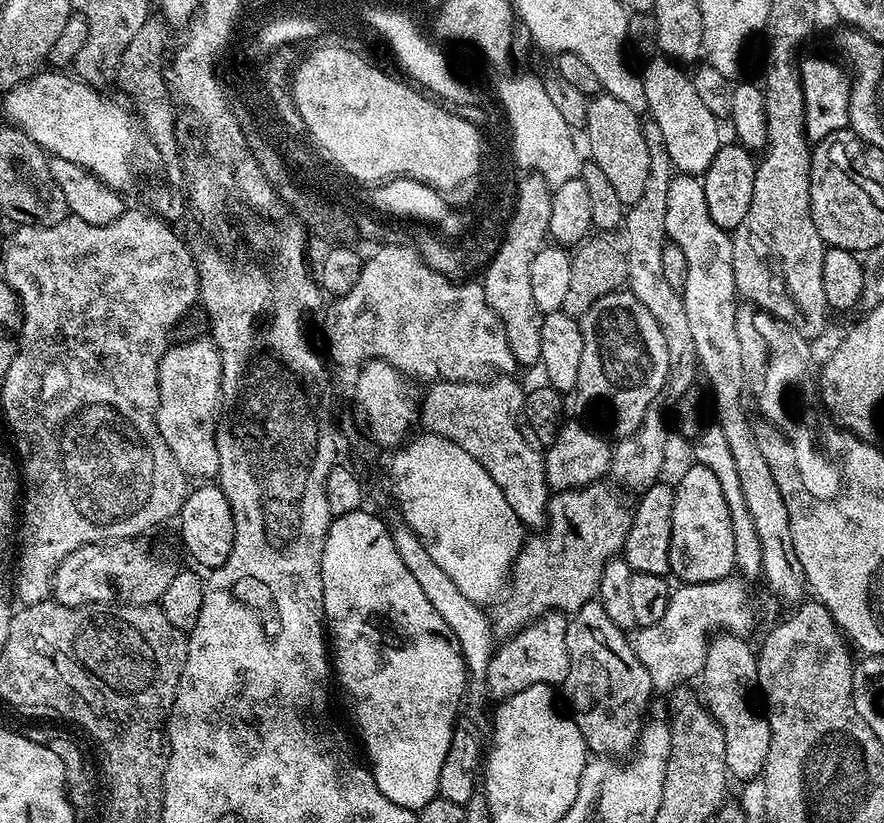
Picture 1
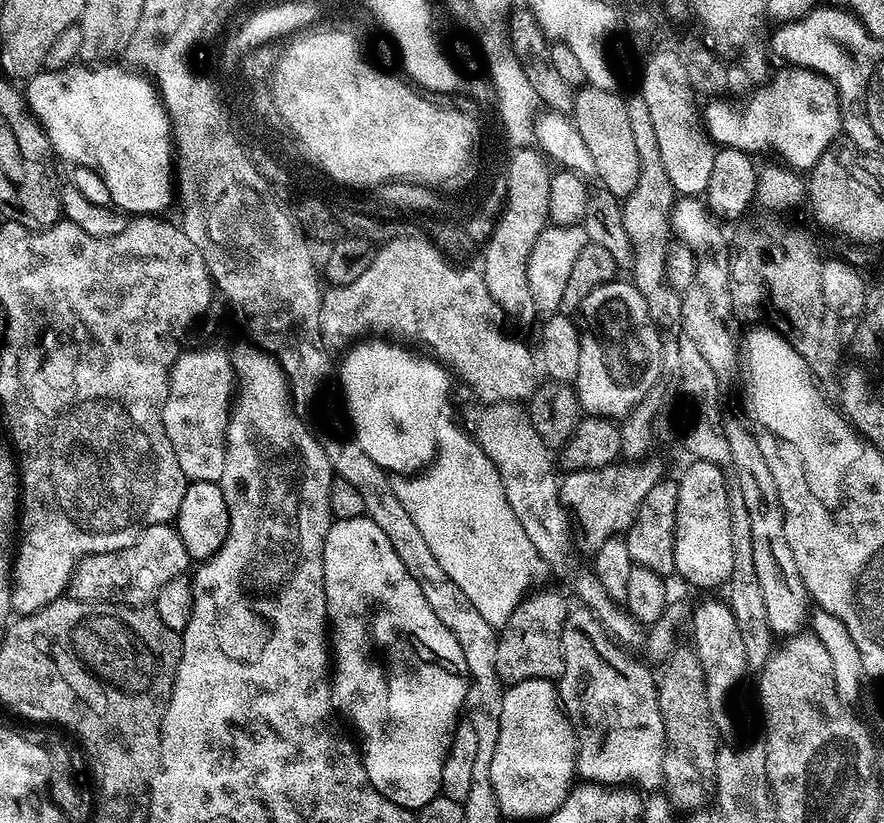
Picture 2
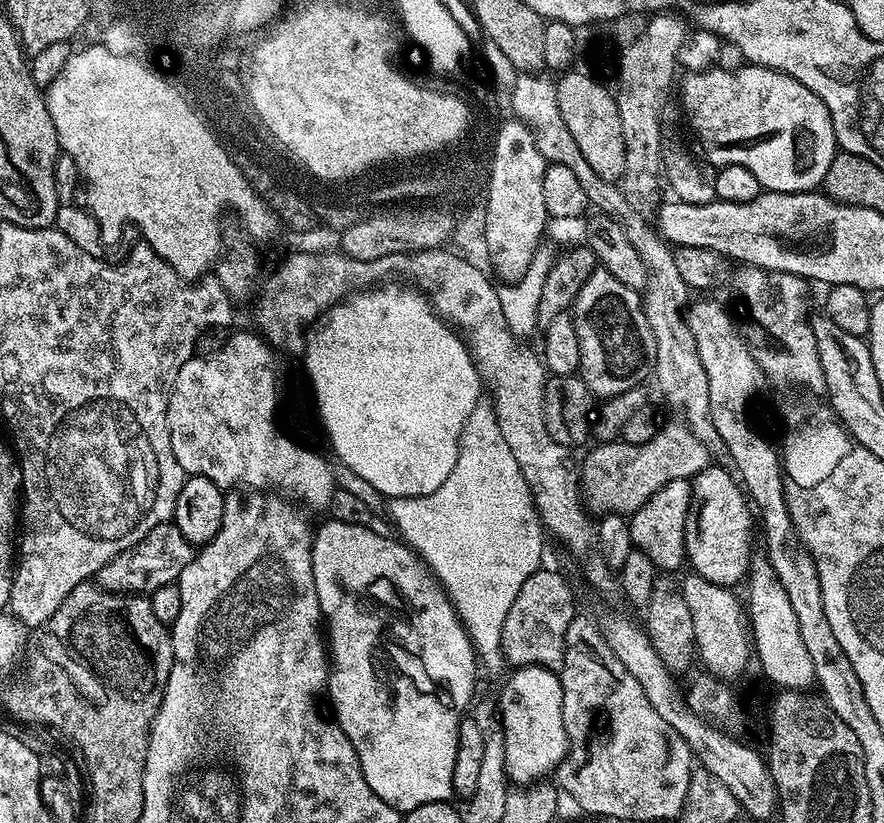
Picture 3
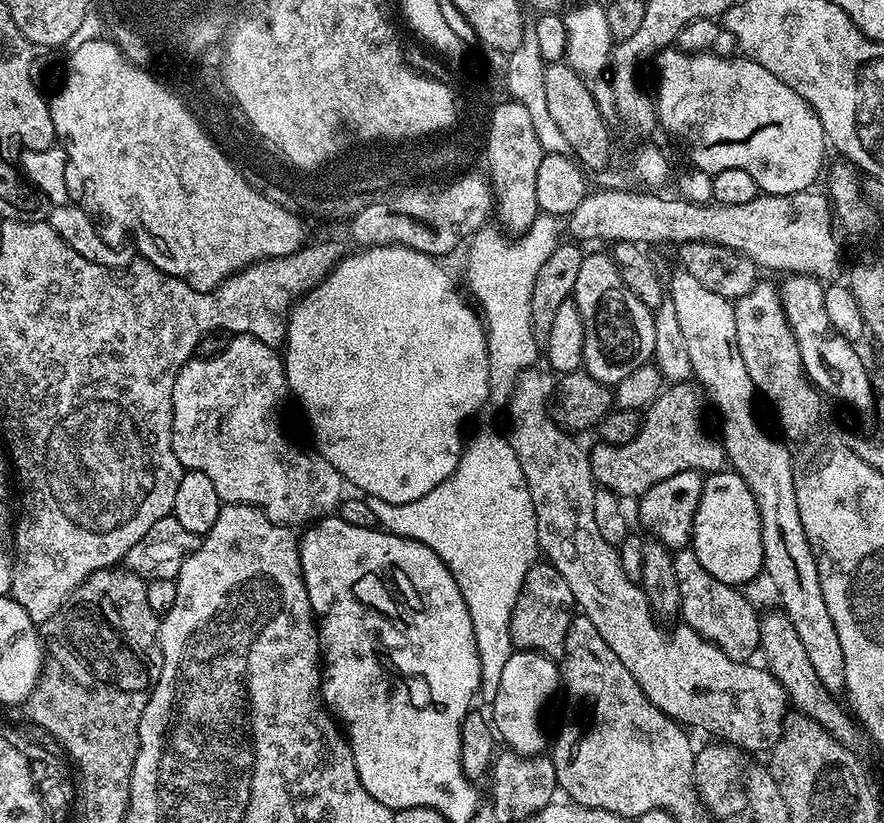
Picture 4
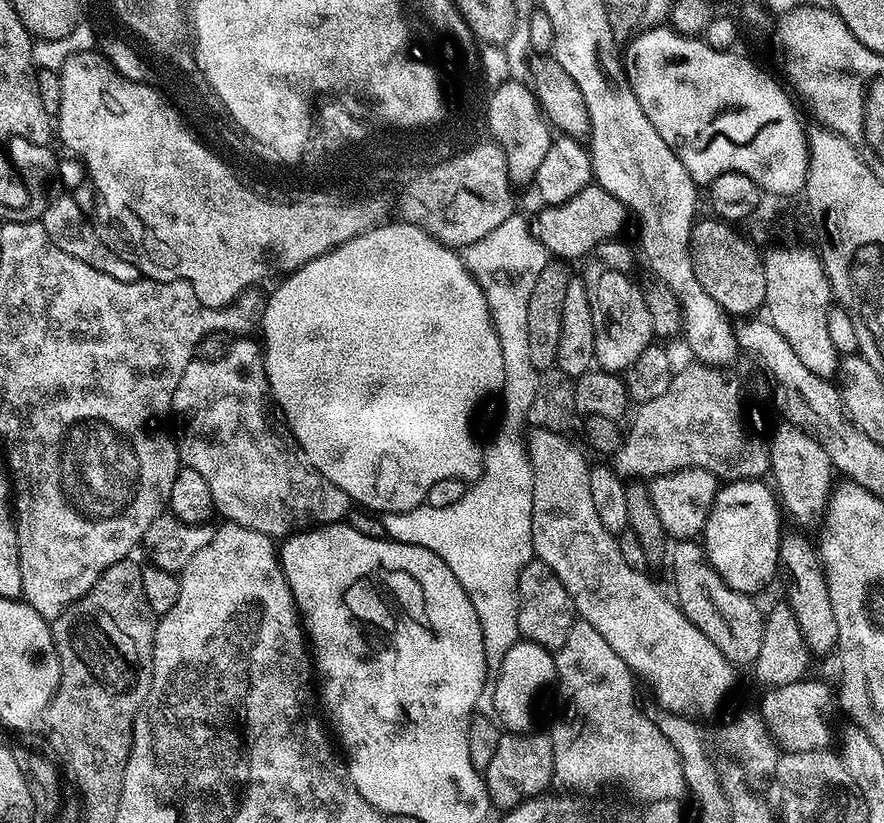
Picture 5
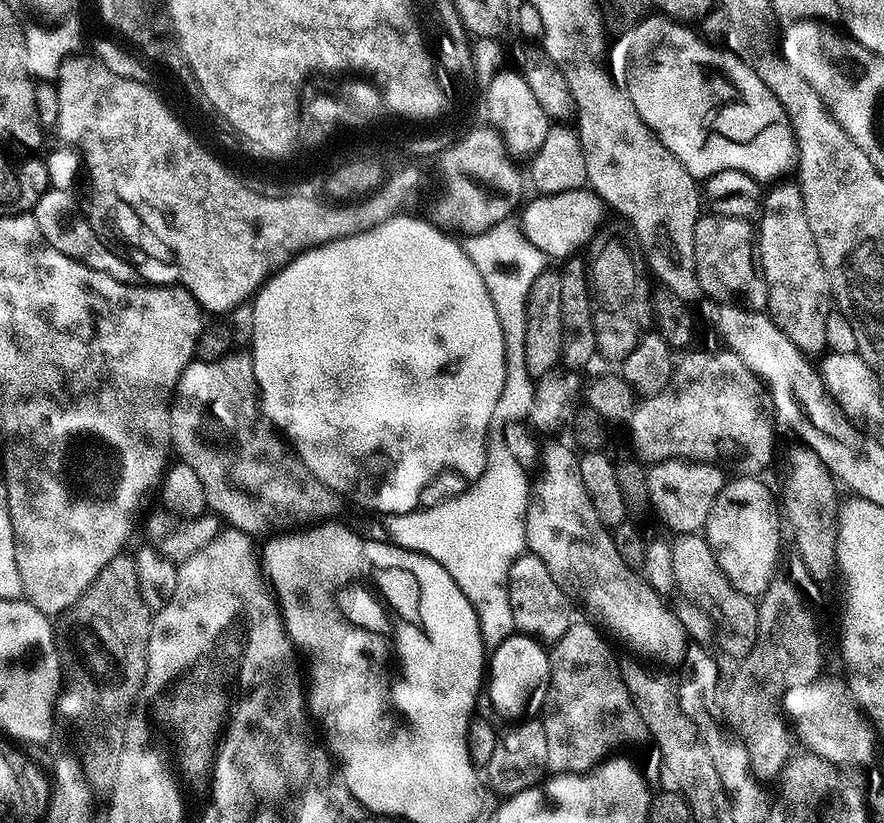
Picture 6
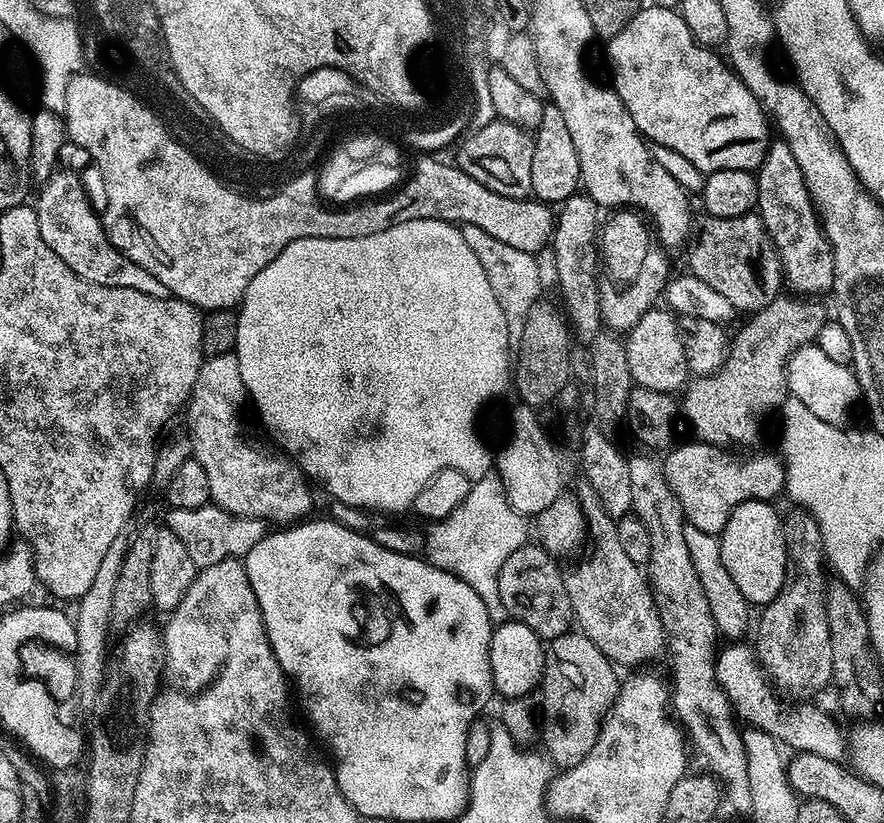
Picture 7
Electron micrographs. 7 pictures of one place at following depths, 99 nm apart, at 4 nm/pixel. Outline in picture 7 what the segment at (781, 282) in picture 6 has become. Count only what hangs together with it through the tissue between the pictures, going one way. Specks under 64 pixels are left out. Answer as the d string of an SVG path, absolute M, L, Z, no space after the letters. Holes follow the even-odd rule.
M783 142L769 143L768 153L760 163L755 178L758 186L758 215L768 230L772 247L780 254L780 267L787 287L789 284L793 293L808 298L815 297L812 296L815 292L827 293L834 282L832 247L828 244L820 218L816 215L816 205L812 203L812 195L808 193L802 170L790 146Z

